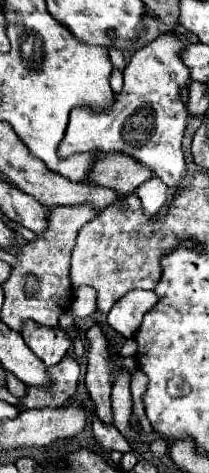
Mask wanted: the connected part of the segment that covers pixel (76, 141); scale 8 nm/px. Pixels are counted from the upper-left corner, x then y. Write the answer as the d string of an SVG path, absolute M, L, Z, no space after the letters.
M168 32L168 34L160 34L148 46L140 48L132 56L128 66L124 68L124 90L120 94L116 94L116 102L108 112L92 114L90 110L84 110L84 108L72 110L68 130L66 130L64 140L60 142L58 154L70 156L76 152L92 152L92 150L98 150L104 154L124 152L124 154L134 156L146 168L150 168L170 188L180 188L180 182L186 178L186 162L184 162L180 144L182 144L182 136L186 130L186 118L188 118L188 110L186 110L186 104L182 102L180 92L190 82L190 68L182 60L182 50L188 44L190 44L190 40L182 38L182 34Z

